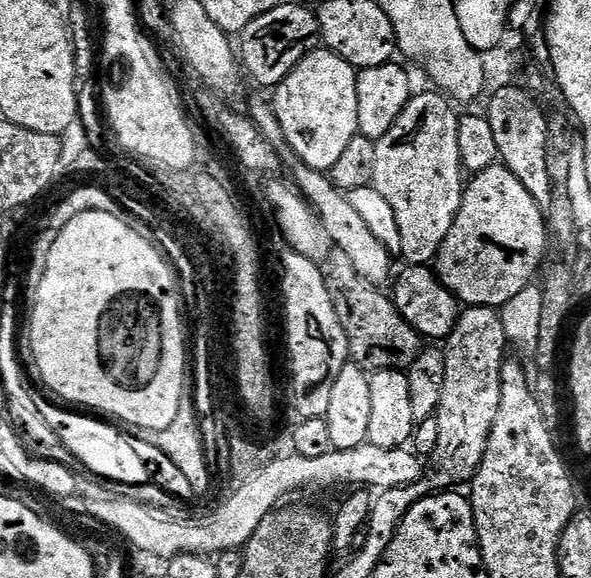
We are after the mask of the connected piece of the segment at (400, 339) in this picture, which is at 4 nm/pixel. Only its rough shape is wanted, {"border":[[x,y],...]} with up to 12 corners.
{"border":[[344,250],[323,285],[362,370],[407,372],[424,339]]}

